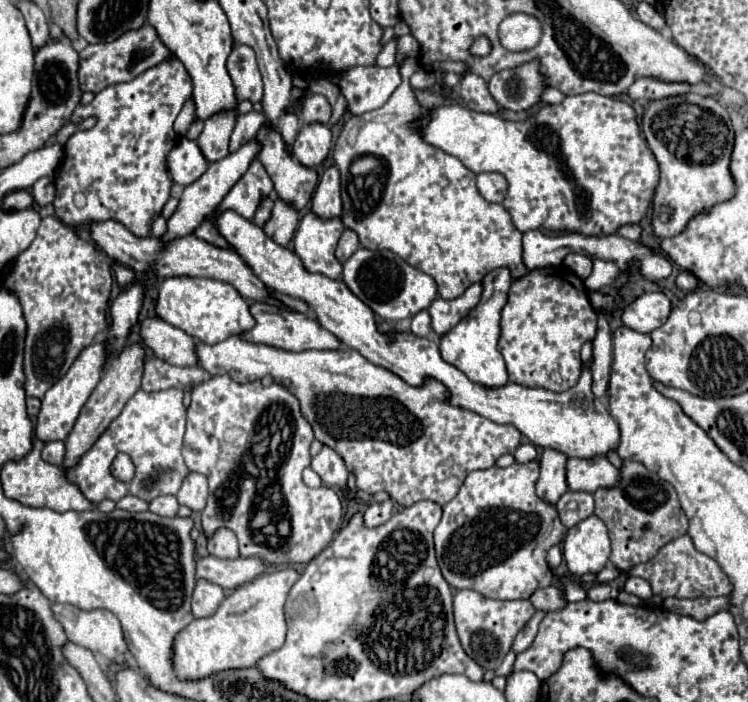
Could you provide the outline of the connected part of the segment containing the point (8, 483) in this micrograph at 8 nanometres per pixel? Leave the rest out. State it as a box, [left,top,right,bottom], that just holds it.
[2,440,96,512]

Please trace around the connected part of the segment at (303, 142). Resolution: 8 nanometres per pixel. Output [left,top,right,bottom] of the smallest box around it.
[292,122,332,168]

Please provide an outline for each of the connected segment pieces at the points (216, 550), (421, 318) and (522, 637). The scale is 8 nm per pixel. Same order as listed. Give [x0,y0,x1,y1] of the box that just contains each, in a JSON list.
[[208,528,238,558],[412,310,430,336],[512,610,544,654]]

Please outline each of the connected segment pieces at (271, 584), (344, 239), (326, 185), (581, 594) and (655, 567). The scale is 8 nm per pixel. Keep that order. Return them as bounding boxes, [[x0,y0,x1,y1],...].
[[172,568,300,680],[336,228,360,264],[312,166,342,216],[562,580,588,602],[628,536,732,598]]

